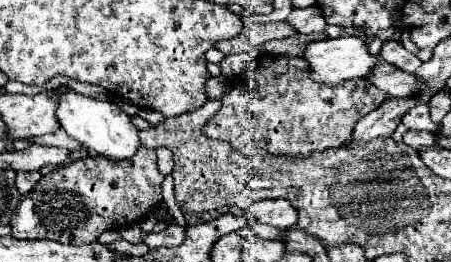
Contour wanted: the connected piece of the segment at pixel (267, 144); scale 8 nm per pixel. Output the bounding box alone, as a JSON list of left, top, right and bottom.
[205,57,387,156]

